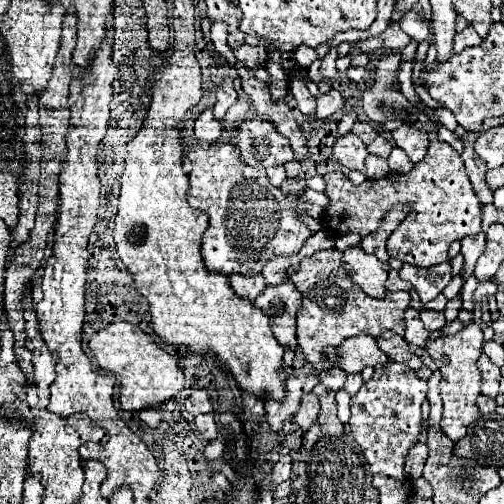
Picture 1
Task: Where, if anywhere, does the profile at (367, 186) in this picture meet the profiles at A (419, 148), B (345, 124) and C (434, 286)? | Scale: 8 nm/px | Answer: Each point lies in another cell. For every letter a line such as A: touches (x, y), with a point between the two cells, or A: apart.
A: touches (424, 155)
B: apart
C: touches (427, 266)

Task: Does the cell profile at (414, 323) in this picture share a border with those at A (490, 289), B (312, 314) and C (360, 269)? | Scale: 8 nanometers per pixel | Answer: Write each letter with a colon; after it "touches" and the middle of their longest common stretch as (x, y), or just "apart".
A: apart
B: touches (404, 320)
C: apart

